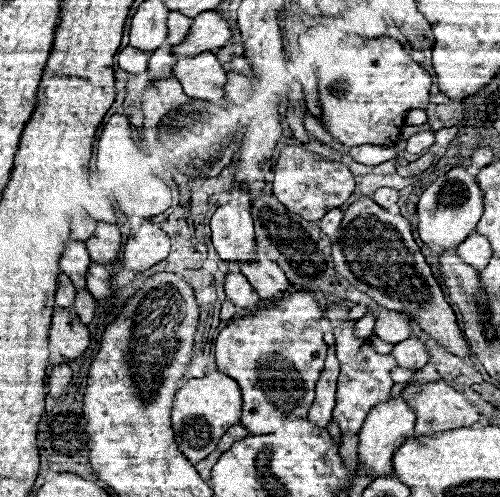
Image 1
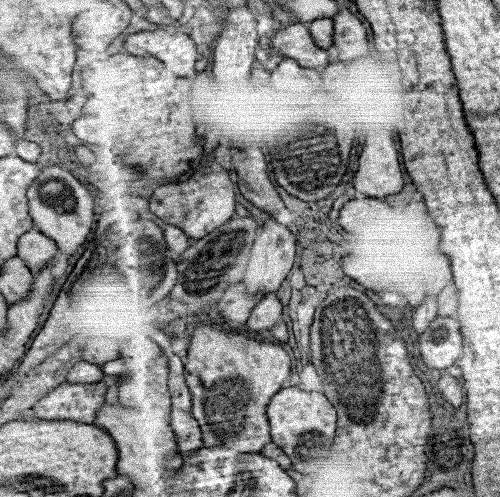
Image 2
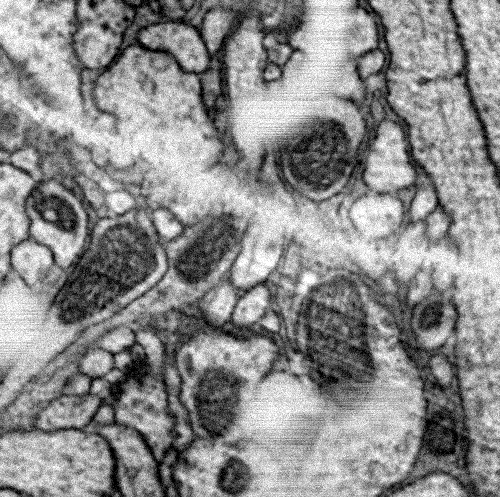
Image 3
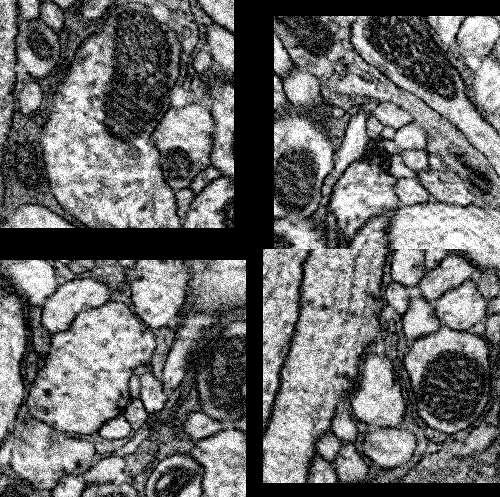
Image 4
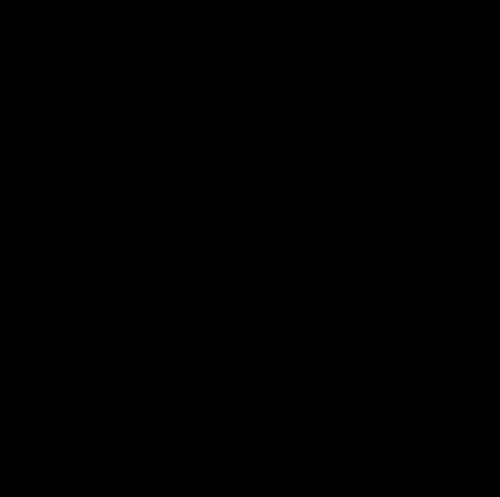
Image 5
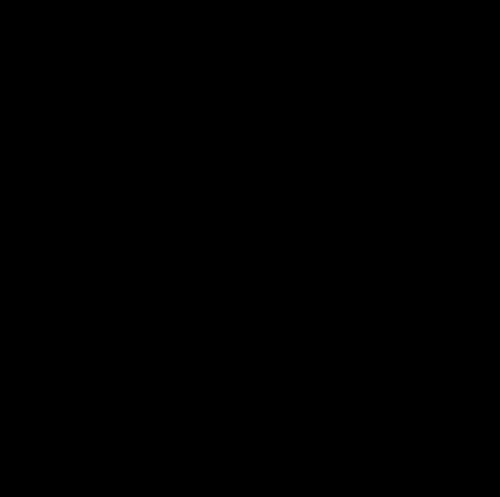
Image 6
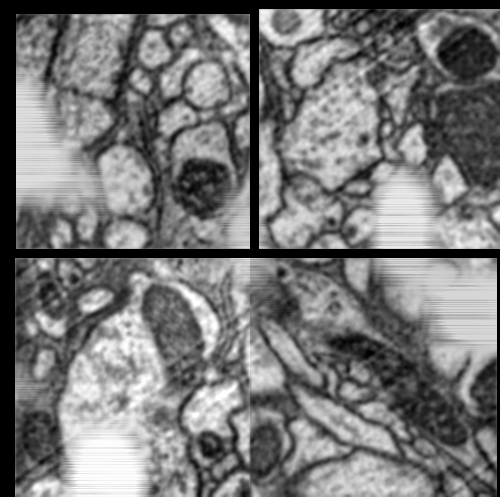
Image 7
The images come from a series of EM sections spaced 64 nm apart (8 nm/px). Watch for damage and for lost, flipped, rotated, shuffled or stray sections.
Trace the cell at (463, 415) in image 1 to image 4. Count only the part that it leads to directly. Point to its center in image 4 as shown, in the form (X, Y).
(444, 186)

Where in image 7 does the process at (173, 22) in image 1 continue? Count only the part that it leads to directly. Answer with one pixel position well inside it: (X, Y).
(178, 36)

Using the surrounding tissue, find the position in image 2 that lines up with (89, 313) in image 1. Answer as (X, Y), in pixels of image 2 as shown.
(418, 329)

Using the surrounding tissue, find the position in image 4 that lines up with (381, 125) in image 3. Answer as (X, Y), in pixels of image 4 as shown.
(389, 355)

